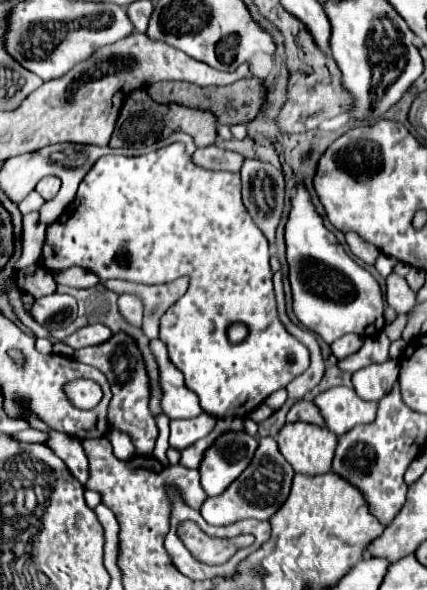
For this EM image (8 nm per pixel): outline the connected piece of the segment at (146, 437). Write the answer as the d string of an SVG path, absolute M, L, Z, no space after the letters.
M118 333L118 335L112 335L102 345L84 347L84 349L74 351L74 359L80 361L80 363L86 363L86 365L92 365L106 375L106 379L112 387L112 393L114 393L114 397L110 401L110 409L108 409L110 425L114 429L130 435L138 455L150 457L152 451L154 451L156 437L158 437L158 427L154 423L154 415L148 409L148 397L150 397L148 377L146 377L146 369L144 369L144 363L142 363L142 355L136 349L134 341L128 335Z

